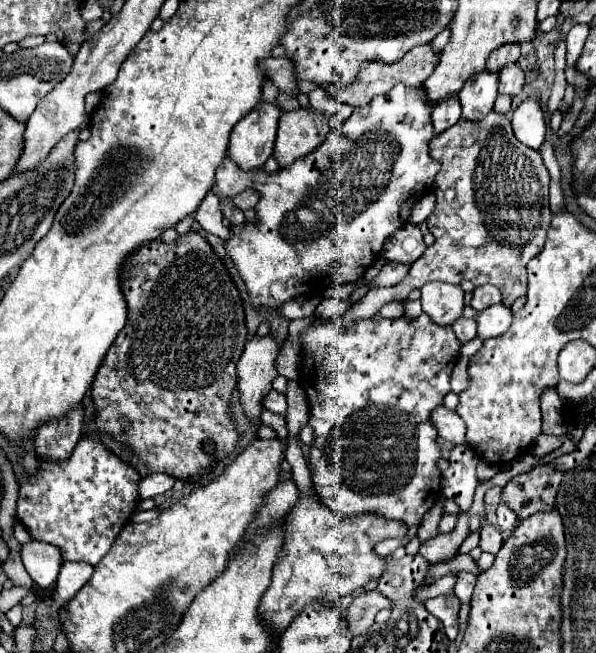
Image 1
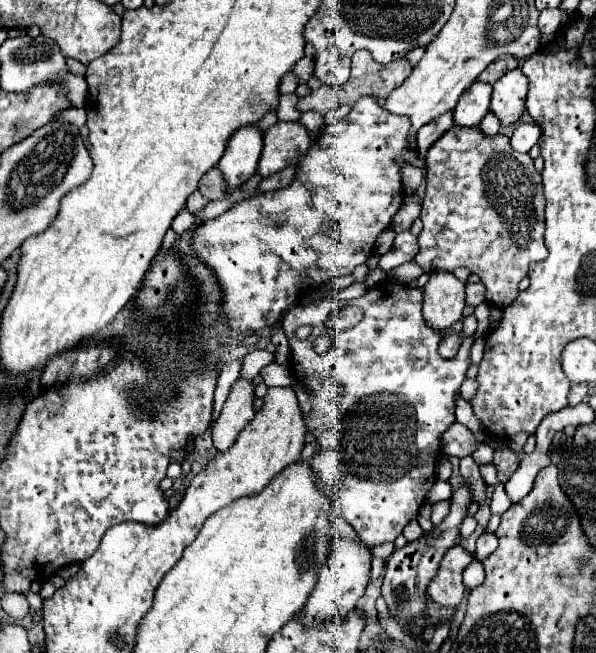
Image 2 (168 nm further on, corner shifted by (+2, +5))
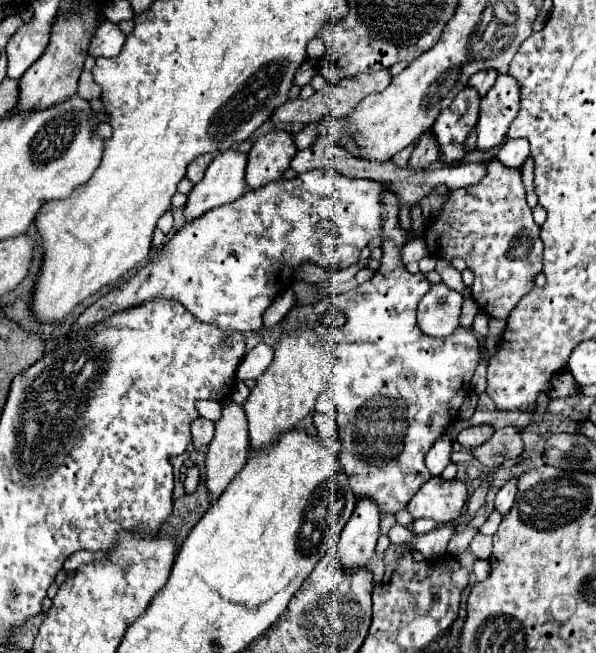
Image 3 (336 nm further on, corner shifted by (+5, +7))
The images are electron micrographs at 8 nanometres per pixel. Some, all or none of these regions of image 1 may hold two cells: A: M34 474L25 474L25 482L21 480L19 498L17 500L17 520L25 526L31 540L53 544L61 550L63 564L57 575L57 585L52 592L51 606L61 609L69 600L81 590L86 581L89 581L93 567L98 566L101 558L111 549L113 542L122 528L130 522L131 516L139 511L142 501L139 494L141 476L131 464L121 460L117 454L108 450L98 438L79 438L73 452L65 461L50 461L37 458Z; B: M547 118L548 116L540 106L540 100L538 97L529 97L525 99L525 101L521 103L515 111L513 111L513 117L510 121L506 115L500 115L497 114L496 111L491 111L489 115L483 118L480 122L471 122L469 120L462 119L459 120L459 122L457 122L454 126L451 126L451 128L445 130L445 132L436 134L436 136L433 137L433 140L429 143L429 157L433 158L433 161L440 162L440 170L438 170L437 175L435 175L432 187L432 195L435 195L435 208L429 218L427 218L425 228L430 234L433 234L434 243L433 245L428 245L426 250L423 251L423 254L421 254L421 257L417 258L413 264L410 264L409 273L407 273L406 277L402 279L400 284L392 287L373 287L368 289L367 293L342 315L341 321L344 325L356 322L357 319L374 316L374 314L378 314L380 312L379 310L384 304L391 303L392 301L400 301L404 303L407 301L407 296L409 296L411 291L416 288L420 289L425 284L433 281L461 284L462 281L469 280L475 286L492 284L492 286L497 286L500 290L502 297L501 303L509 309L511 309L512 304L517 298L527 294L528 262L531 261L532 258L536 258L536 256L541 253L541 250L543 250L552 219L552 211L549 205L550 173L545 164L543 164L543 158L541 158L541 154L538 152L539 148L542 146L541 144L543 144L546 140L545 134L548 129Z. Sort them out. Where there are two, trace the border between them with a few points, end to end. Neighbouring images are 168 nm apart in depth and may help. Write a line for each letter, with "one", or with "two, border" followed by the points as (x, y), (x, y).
A: two, border (64, 562), (86, 561), (93, 566)
B: two, border (510, 120), (514, 135), (523, 144), (537, 151)

